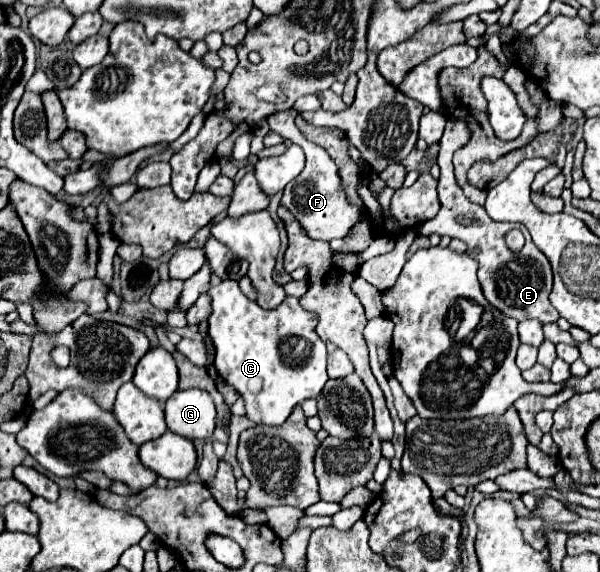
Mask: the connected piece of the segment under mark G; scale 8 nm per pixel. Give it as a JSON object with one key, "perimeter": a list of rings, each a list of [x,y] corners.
{"perimeter":[[[177,390],[165,402],[165,418],[171,432],[189,440],[207,440],[215,430],[215,404],[203,390]]]}

